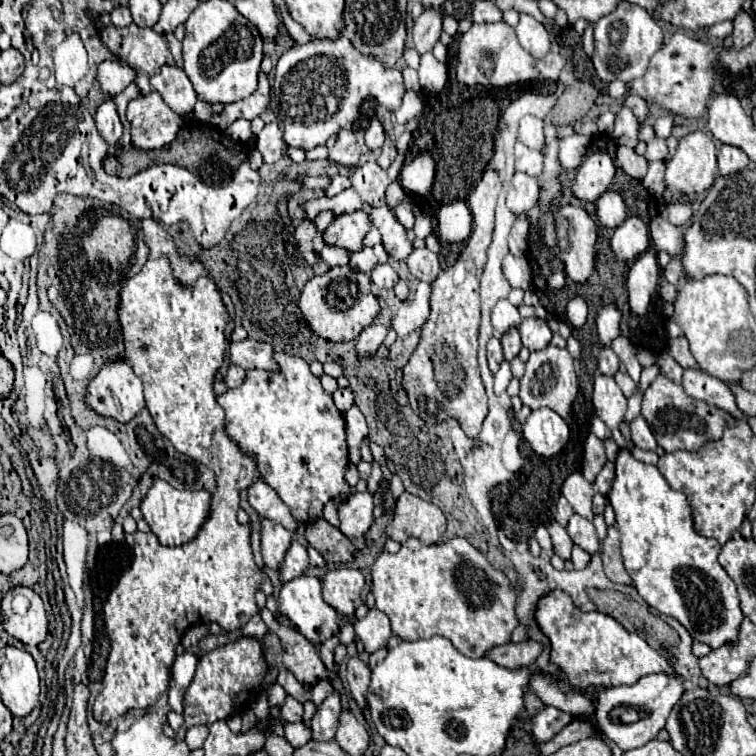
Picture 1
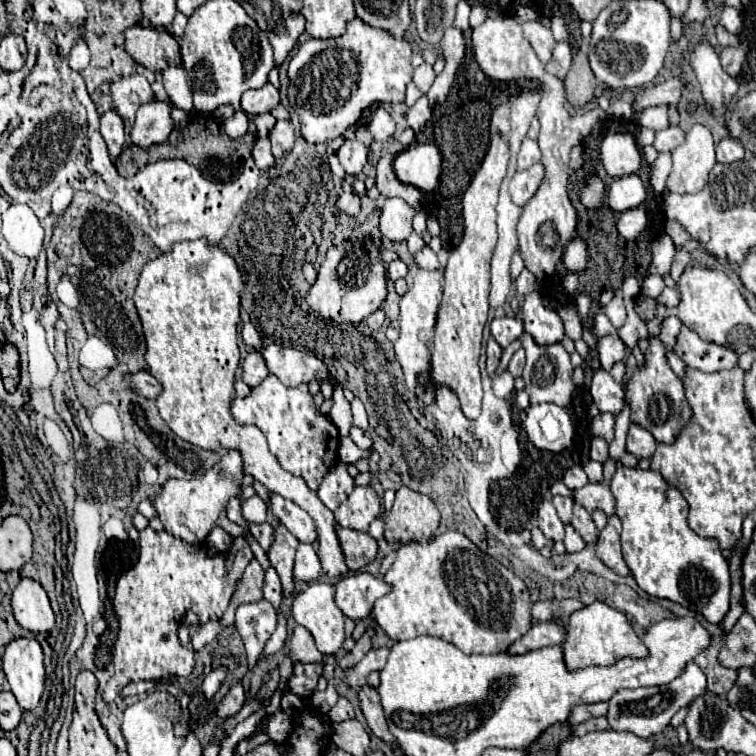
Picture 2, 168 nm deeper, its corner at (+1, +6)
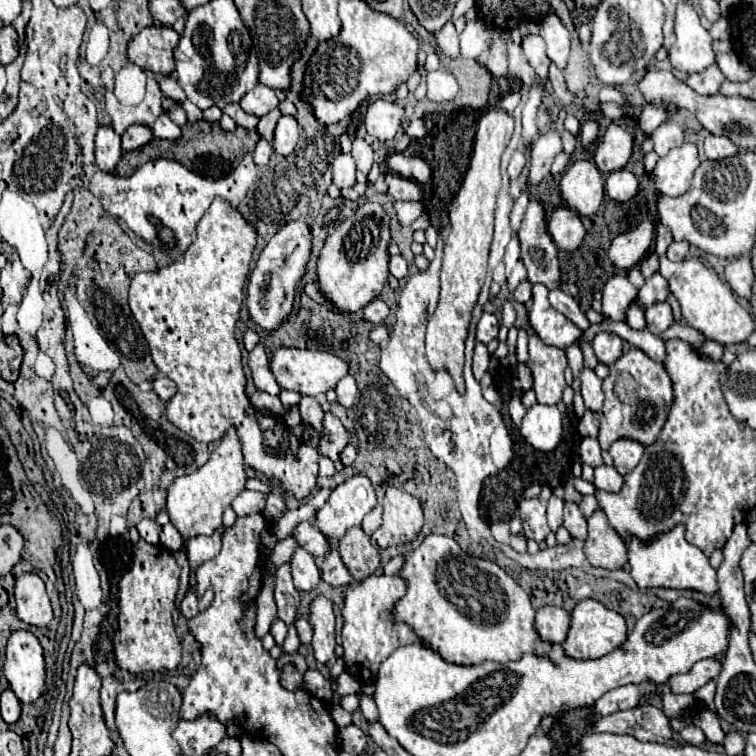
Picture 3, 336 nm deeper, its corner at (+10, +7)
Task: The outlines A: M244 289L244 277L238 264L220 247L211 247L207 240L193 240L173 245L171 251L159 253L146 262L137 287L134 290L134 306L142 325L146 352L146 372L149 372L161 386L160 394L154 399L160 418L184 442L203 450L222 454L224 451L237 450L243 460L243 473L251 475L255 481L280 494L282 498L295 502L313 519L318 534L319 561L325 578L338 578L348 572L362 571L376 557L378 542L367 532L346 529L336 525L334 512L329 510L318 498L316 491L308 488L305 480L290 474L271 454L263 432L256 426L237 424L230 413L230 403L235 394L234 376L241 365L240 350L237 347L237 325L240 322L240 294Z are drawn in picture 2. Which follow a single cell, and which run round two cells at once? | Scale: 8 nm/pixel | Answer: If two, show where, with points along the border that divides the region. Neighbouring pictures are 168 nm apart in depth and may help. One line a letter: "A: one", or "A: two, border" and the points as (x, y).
A: two, border (336, 525), (336, 537), (342, 551), (344, 563), (349, 571)

